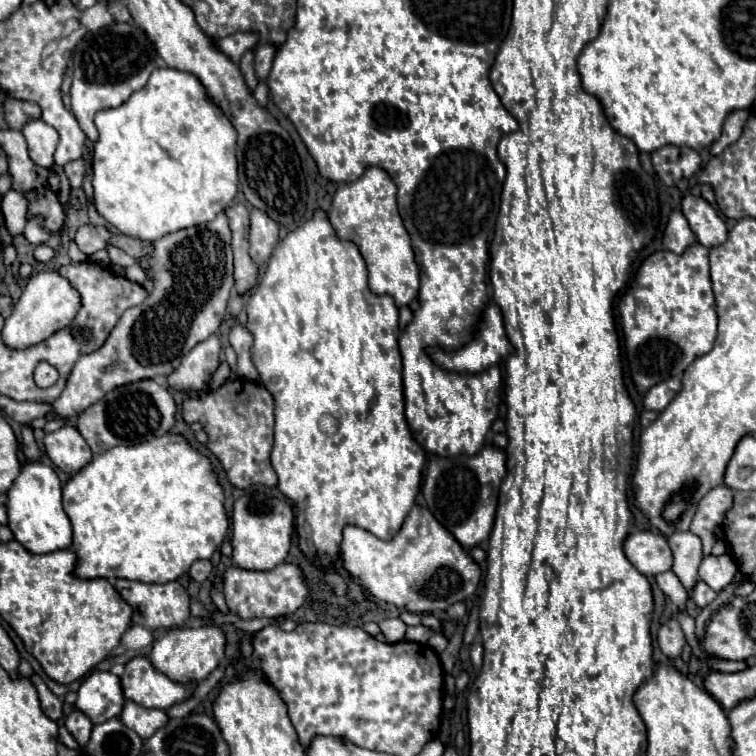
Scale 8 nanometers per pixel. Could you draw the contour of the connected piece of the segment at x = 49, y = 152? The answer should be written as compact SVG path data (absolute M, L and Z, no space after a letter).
M38 118L38 120L30 120L22 128L22 134L26 138L30 158L38 166L50 168L54 164L52 156L54 156L54 150L58 146L58 140L60 140L58 132L50 124L46 124L42 118Z

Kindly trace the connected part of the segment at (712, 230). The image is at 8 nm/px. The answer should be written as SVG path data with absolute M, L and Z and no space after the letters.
M686 196L682 200L682 214L690 222L698 242L706 248L718 246L728 238L728 228L718 216L718 212L704 200L696 196Z

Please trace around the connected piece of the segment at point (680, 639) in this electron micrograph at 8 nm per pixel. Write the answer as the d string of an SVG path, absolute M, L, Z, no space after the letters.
M674 618L668 620L666 624L662 624L662 628L658 630L658 646L666 658L670 658L670 660L678 658L682 654L684 644L686 644L684 632Z

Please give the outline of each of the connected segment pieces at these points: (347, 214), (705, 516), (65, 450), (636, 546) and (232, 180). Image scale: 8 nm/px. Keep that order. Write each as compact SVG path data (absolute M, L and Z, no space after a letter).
M366 168L366 172L348 184L342 184L332 200L332 208L328 212L330 222L336 230L336 234L342 240L352 240L358 244L360 254L366 262L368 268L368 286L374 294L388 294L396 300L396 306L408 306L416 296L418 296L418 266L414 260L414 252L410 246L410 236L402 224L398 206L396 206L396 184L392 182L392 178L382 170L382 168Z
M718 486L712 492L708 492L704 500L700 500L698 504L690 530L702 538L704 558L710 556L710 550L714 546L714 544L708 544L708 536L712 536L714 528L724 522L728 508L732 508L732 498L734 498L734 492L728 486Z
M64 426L52 434L46 434L44 446L50 460L66 474L76 474L94 456L86 440L80 436L80 432L70 426Z
M632 532L628 536L628 560L644 576L654 576L672 568L672 550L662 534Z
M156 68L152 72L152 76L148 78L148 84L138 90L132 92L132 96L116 106L116 108L106 108L100 110L94 118L94 124L100 132L96 150L94 150L94 178L92 178L92 186L94 186L94 206L96 210L120 232L126 236L136 236L138 240L158 240L170 232L178 232L182 228L190 228L196 224L206 224L210 220L216 218L216 214L220 214L226 206L232 204L232 200L236 198L238 192L238 160L236 160L236 128L232 126L232 122L224 116L222 108L208 96L206 88L202 86L202 82L190 74L190 72L182 72L176 68Z

